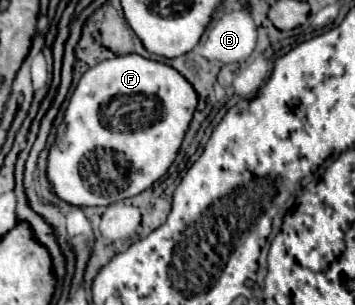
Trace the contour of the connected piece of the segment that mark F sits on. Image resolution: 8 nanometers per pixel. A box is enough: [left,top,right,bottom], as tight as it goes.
[46,55,196,207]

